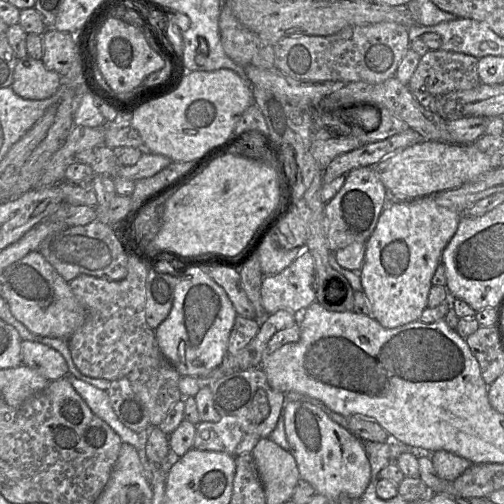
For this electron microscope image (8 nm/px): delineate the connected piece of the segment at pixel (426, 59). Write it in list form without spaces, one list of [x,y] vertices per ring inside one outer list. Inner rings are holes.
[[[429,50],[420,58],[407,86],[433,96],[473,89],[481,83],[478,60],[464,53]]]

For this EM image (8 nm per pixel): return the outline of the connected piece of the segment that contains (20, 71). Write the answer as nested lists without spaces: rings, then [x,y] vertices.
[[[28,55],[17,60],[11,88],[21,98],[44,100],[61,87],[61,76],[47,69],[41,60]]]

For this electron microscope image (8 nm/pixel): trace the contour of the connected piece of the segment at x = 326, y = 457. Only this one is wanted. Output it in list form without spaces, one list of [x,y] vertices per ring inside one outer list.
[[[287,401],[282,416],[290,453],[296,461],[300,479],[307,481],[316,494],[334,501],[340,494],[347,494],[351,499],[361,497],[371,480],[371,466],[364,442],[309,402]]]

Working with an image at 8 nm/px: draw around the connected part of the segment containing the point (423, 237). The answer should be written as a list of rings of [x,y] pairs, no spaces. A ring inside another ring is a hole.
[[[427,196],[411,201],[390,201],[383,209],[375,230],[366,241],[361,272],[362,291],[370,305],[371,317],[384,328],[392,329],[420,320],[427,308],[432,277],[441,263],[443,250],[456,233],[462,214],[440,206]]]

